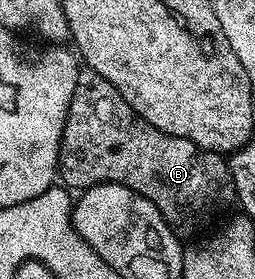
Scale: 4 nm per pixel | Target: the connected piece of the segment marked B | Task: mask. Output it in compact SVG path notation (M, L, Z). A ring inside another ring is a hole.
M84 68L81 69L78 76L78 84L74 84L74 96L70 100L70 108L66 116L66 124L62 132L62 140L60 141L60 160L58 163L58 178L61 183L69 191L83 192L89 190L92 186L97 186L103 182L110 184L122 184L126 188L130 188L134 192L138 192L142 196L146 196L146 200L150 200L150 204L154 204L154 208L158 208L158 212L162 212L162 216L166 220L166 224L176 233L177 238L181 240L192 240L197 237L195 235L199 230L204 230L228 205L233 205L234 191L232 189L232 177L230 176L230 168L226 161L225 155L216 154L212 150L203 150L198 144L194 144L185 138L178 136L170 136L166 132L162 132L158 128L154 128L146 120L142 120L142 116L138 116L134 112L134 108L130 108L130 104L126 104L126 100L122 100L122 96L118 92L118 88L114 88L114 84L110 84L110 80L106 80L102 76L98 76L98 72Z

